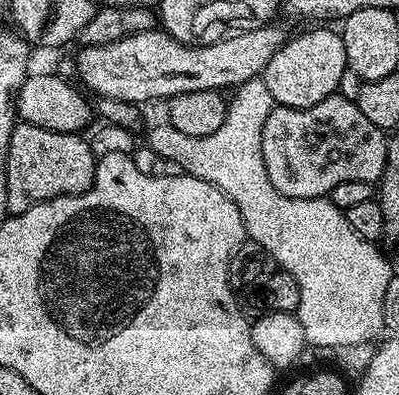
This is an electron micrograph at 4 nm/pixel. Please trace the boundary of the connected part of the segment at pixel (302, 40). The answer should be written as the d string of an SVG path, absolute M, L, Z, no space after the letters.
M310 27L299 37L291 36L268 59L268 67L263 71L263 83L272 91L275 105L287 105L293 109L307 109L324 99L335 96L340 87L340 77L348 67L341 32L330 27Z

